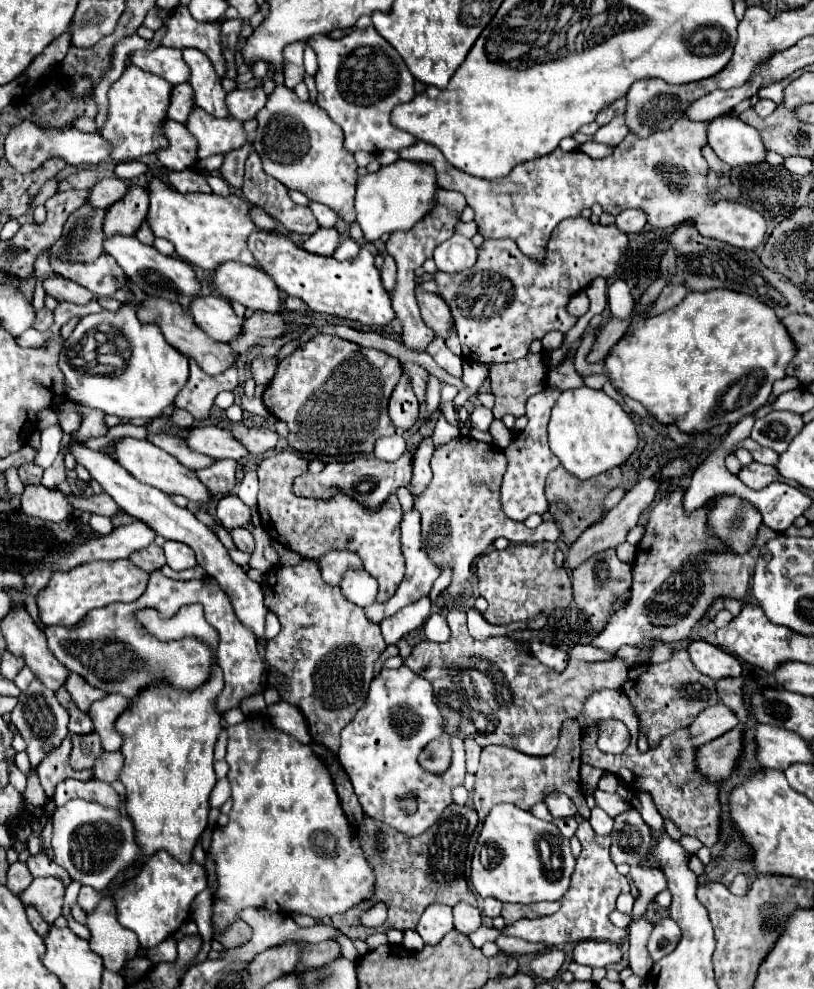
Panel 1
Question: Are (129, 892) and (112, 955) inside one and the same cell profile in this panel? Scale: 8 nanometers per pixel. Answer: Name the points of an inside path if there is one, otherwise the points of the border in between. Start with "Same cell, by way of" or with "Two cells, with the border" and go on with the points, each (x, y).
Two cells, with the border (112, 896), (116, 906), (116, 917), (120, 925), (132, 930), (132, 933), (136, 934), (141, 948)

